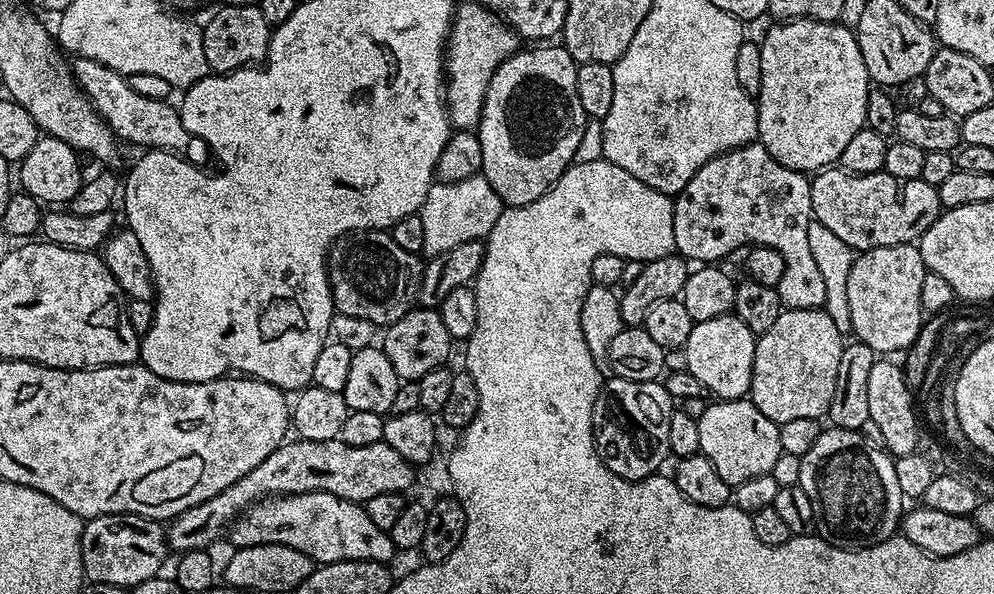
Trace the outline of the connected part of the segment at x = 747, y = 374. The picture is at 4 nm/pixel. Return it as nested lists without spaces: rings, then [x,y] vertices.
[[[734,314],[693,323],[690,340],[684,344],[687,371],[702,382],[705,393],[722,400],[739,400],[749,395],[757,337]]]

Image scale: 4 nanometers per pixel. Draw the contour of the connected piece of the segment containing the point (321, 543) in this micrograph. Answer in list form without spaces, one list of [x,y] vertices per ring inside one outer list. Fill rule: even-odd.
[[[294,492],[289,496],[269,495],[254,504],[249,504],[227,529],[226,536],[233,540],[236,548],[262,546],[263,544],[281,544],[294,546],[302,554],[311,556],[317,565],[333,564],[339,560],[373,560],[379,564],[391,561],[394,545],[389,533],[374,526],[370,514],[366,514],[364,504],[354,500],[343,500],[329,492]]]

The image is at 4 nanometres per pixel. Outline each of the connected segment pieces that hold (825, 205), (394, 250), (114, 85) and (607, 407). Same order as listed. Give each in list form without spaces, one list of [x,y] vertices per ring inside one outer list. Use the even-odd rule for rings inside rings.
[[[833,166],[815,173],[810,183],[814,220],[842,238],[846,246],[857,253],[919,241],[920,235],[930,230],[942,211],[937,185],[922,179],[899,180],[886,171],[854,174]]]
[[[365,230],[349,234],[328,251],[328,281],[336,312],[366,318],[374,325],[398,322],[414,307],[420,291],[422,260],[417,253],[402,250],[384,230]]]
[[[77,56],[71,61],[70,71],[76,87],[96,108],[96,113],[112,127],[112,133],[128,144],[145,144],[148,150],[180,150],[190,140],[186,126],[182,126],[179,107],[168,100],[145,98],[128,84],[122,73],[104,66],[101,62]]]
[[[612,376],[603,381],[592,411],[592,433],[600,460],[614,474],[627,480],[641,480],[659,473],[664,459],[669,459],[668,439],[670,438],[670,414],[674,401],[660,380],[650,382],[630,382],[626,378]]]

